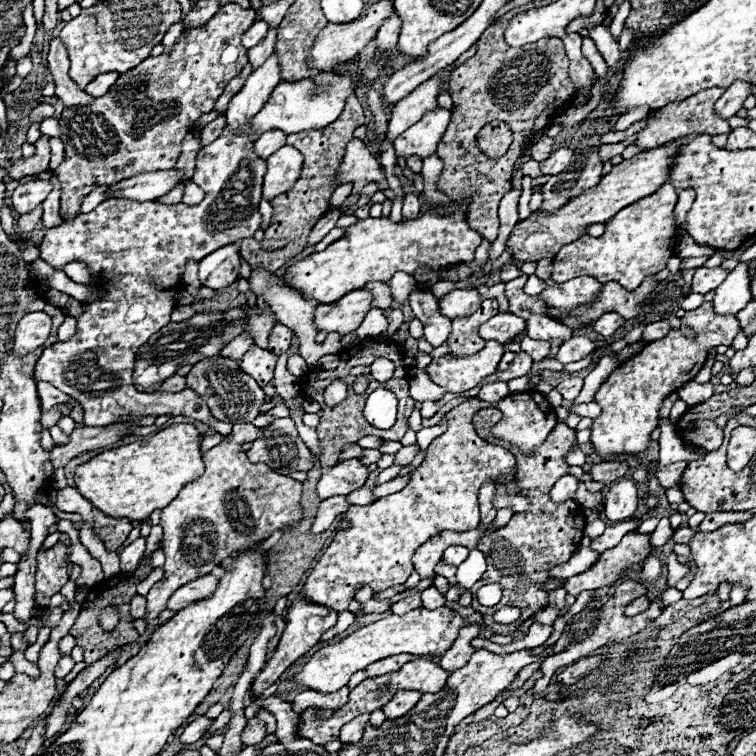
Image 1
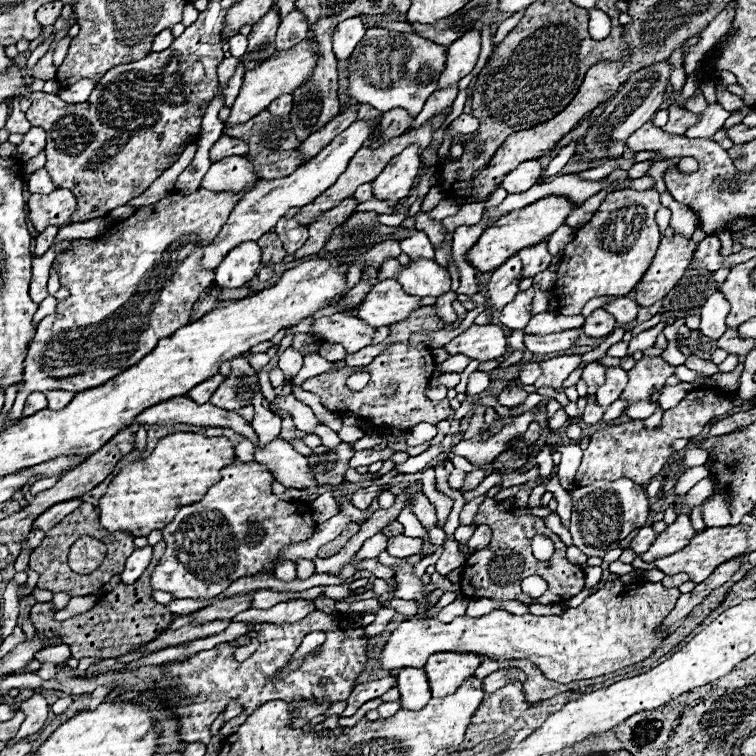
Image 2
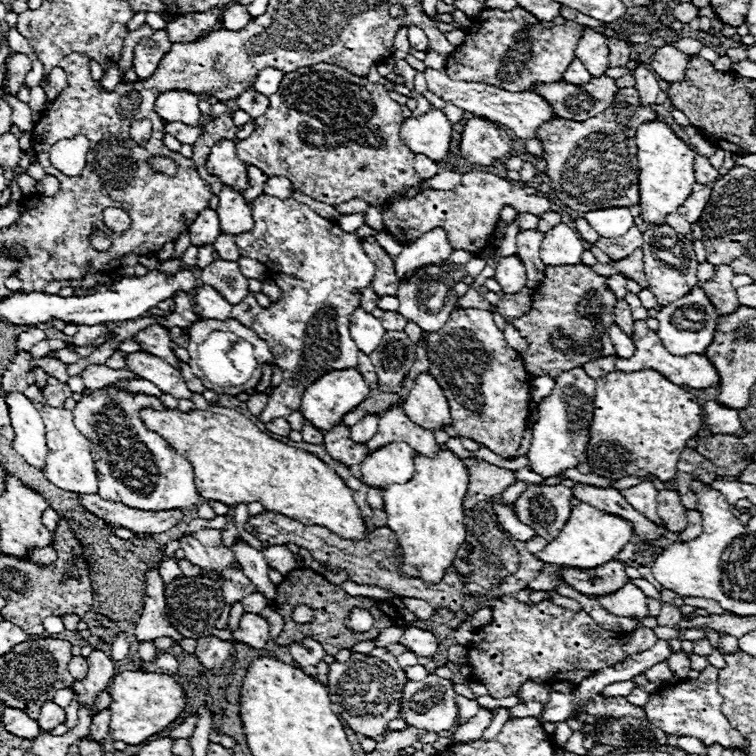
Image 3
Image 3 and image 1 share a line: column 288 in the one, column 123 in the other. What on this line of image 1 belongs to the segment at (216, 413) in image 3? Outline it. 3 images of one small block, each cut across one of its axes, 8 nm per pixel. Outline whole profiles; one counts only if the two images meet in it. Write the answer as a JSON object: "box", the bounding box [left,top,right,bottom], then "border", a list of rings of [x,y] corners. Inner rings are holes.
{"box":[76,424,202,522],"border":[[[174,424],[146,436],[142,442],[106,450],[84,466],[78,466],[76,488],[106,516],[126,516],[132,522],[140,522],[154,510],[166,508],[182,486],[202,476],[202,468],[200,432],[192,424]]]}

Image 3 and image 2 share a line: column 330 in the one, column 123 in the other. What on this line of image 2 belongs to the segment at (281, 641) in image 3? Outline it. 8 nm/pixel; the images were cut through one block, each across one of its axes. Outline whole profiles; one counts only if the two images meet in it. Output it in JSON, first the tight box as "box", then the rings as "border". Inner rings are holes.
{"box":[30,542,176,658],"border":[[[158,542],[154,546],[154,556],[150,566],[146,568],[146,572],[130,586],[126,584],[118,584],[112,592],[104,594],[98,604],[86,612],[86,614],[78,614],[74,618],[68,618],[64,622],[56,622],[54,614],[56,614],[56,606],[52,602],[42,602],[42,604],[34,604],[30,610],[30,620],[36,626],[36,632],[40,636],[44,636],[46,640],[52,638],[52,632],[58,632],[62,642],[70,646],[72,656],[74,658],[118,658],[124,656],[136,648],[140,648],[146,642],[156,640],[168,626],[170,622],[176,618],[168,606],[162,606],[158,602],[154,602],[152,598],[152,588],[150,588],[150,578],[154,568],[158,566],[160,558],[164,554],[164,542]]]}

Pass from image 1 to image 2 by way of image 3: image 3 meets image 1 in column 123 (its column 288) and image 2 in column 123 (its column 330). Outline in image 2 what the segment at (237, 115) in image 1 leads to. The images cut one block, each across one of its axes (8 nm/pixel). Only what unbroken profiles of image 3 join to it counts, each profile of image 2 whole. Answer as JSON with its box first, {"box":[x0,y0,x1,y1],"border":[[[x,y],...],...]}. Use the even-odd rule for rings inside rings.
{"box":[12,190,248,410],"border":[[[198,190],[186,196],[170,193],[170,196],[152,206],[138,208],[130,218],[114,224],[102,236],[80,240],[74,248],[58,254],[56,260],[60,282],[70,290],[70,296],[58,300],[56,312],[46,316],[36,328],[36,336],[28,346],[24,360],[24,382],[12,408],[22,410],[24,400],[30,392],[82,392],[96,388],[106,380],[118,376],[126,368],[134,366],[138,360],[142,360],[142,356],[150,354],[152,348],[156,348],[158,340],[172,336],[178,328],[190,324],[194,300],[204,288],[214,282],[214,272],[200,268],[202,248],[212,244],[222,224],[228,220],[234,204],[238,204],[238,200],[246,192],[248,190],[240,194]]]}

